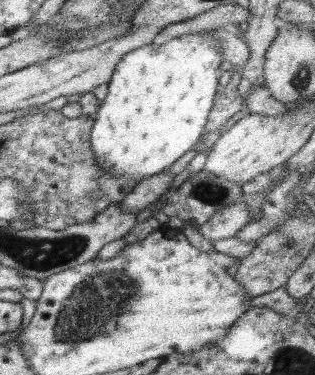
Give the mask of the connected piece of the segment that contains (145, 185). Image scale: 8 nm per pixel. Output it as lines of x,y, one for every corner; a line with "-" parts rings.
169,170
153,175
149,179
143,179
136,183
136,187
123,198
120,205
125,211
139,213
165,195
171,189
173,180
174,177
171,177

